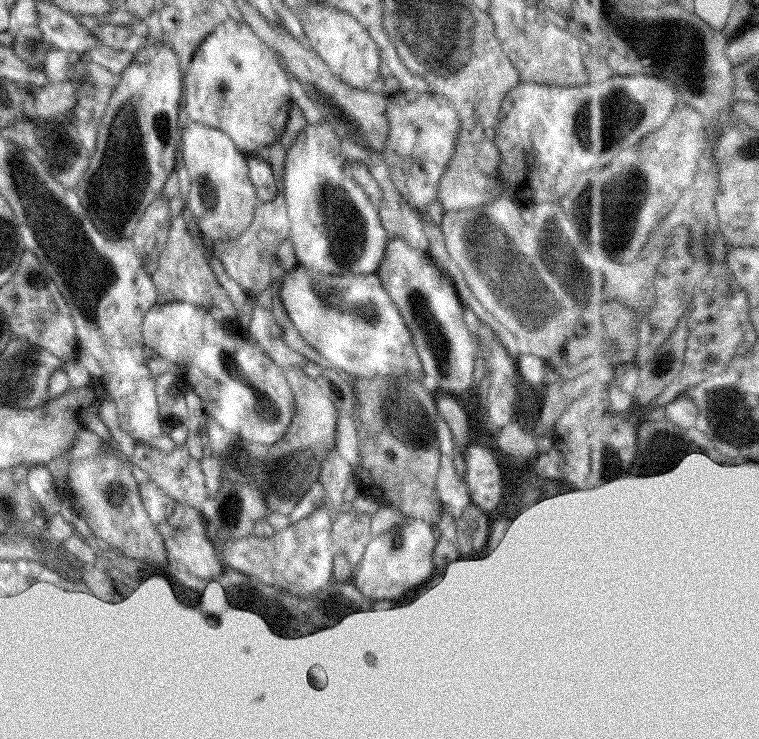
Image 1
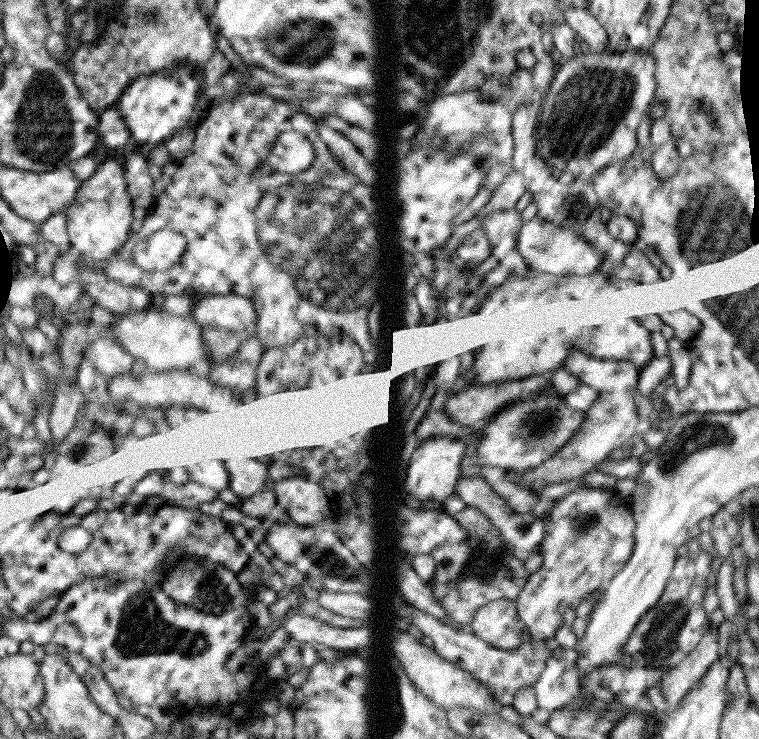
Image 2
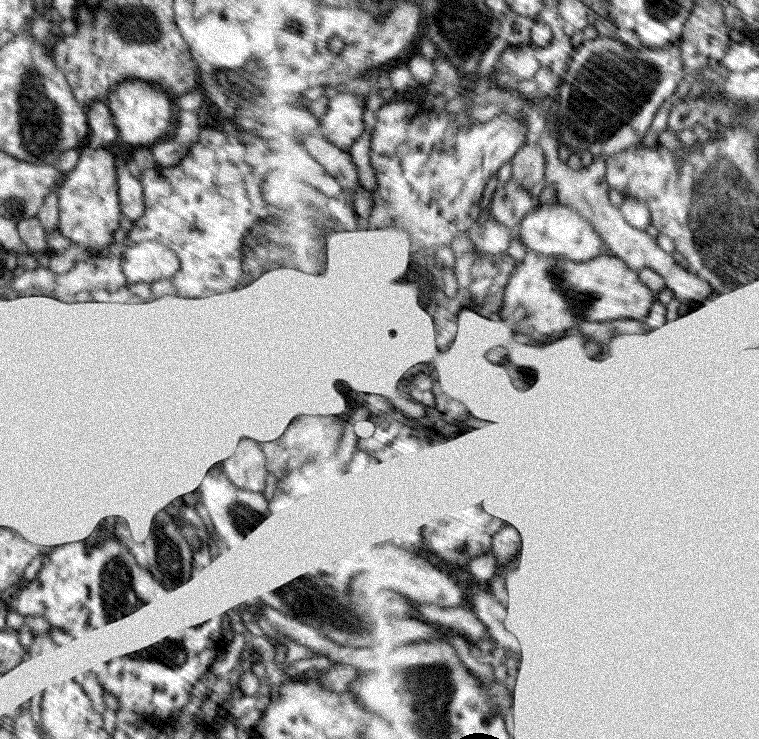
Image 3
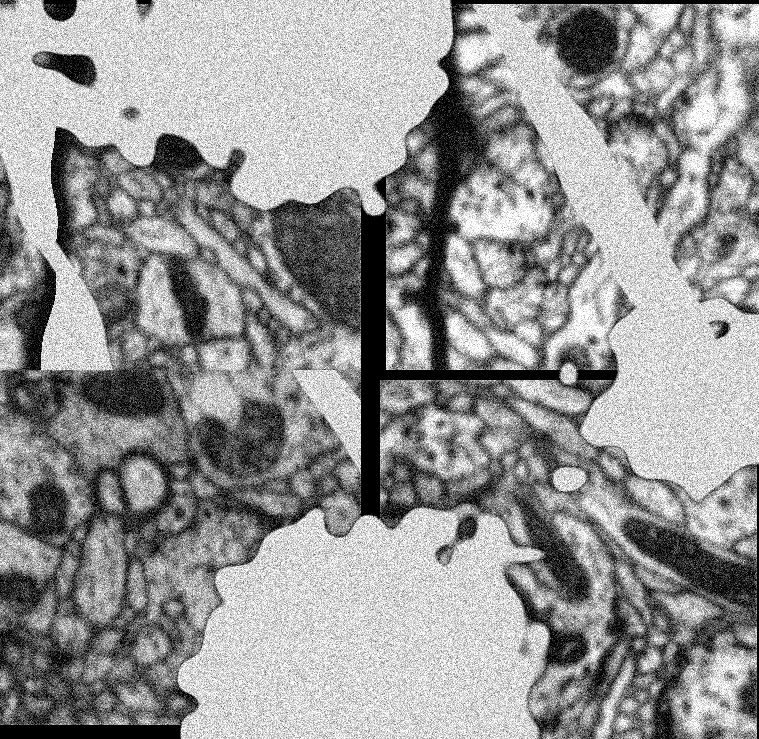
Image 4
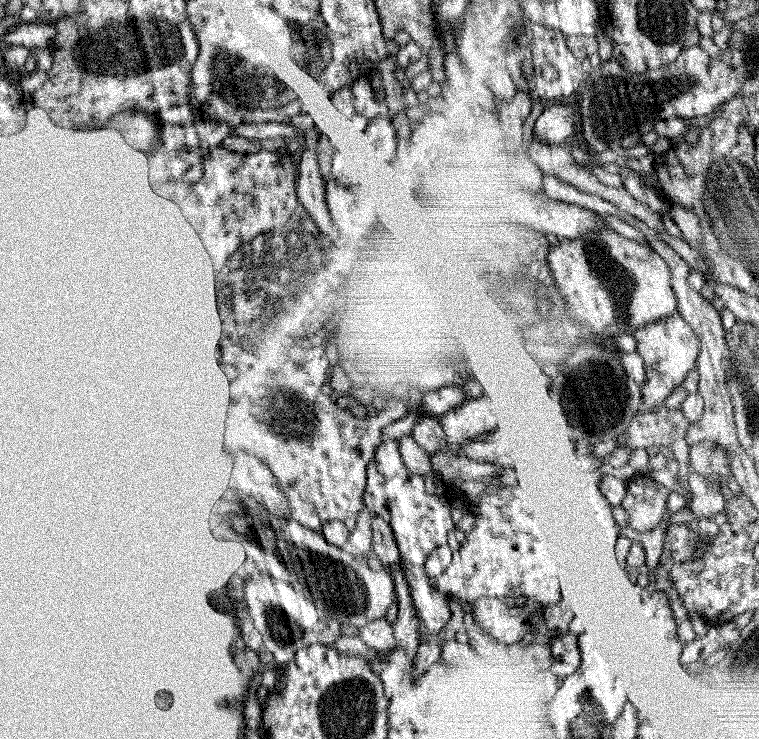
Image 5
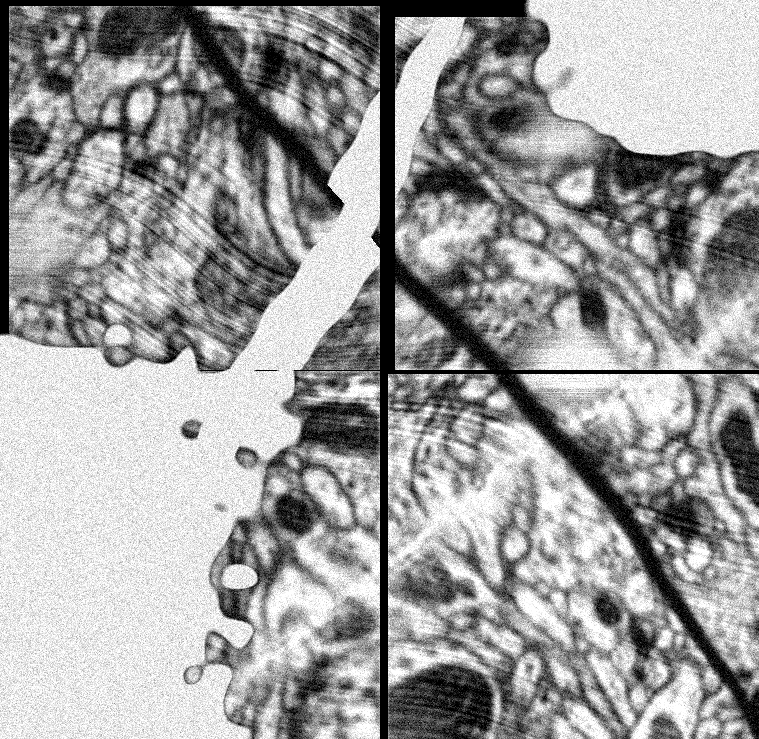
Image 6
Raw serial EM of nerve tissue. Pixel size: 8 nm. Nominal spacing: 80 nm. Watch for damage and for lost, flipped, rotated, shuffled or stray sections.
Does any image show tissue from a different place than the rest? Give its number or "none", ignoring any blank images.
1

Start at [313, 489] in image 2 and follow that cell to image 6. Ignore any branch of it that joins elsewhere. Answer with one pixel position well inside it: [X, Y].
[322, 485]

